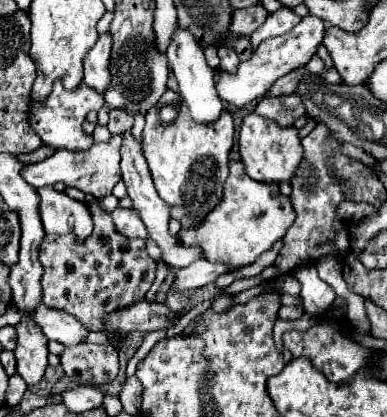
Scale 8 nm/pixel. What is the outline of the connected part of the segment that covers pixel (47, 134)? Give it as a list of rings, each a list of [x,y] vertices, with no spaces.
[[[61,80],[53,84],[51,94],[43,102],[29,100],[29,124],[39,134],[43,144],[51,148],[65,148],[65,150],[87,150],[93,144],[93,138],[87,136],[81,128],[87,112],[103,108],[103,96],[97,90],[91,90],[85,82],[77,86],[77,90],[67,90]]]

